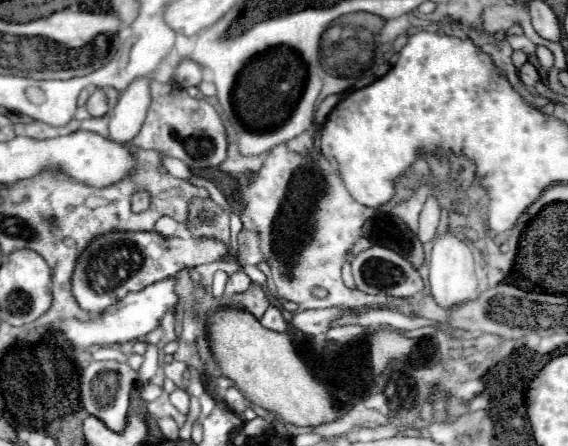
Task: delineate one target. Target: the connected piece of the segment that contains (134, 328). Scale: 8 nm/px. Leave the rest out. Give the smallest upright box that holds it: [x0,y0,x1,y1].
[56,278,178,346]

